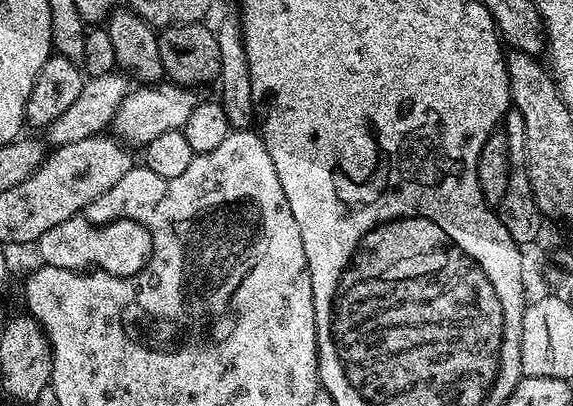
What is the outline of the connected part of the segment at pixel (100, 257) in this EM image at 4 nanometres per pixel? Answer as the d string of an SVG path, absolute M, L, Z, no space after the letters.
M86 216L70 217L65 223L57 223L53 231L45 231L37 242L39 257L44 266L52 269L74 269L76 271L87 271L94 267L96 270L108 273L114 277L132 277L140 273L147 261L151 258L151 236L149 231L136 221L117 220L107 225L95 225L88 221Z

